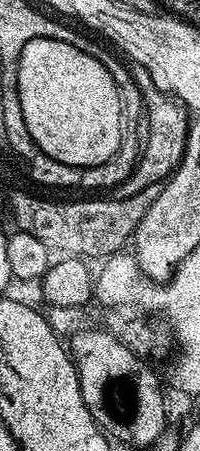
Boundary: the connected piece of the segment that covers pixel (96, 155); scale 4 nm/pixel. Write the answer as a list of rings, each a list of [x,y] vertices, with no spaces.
[[[53,39],[29,41],[21,49],[19,104],[25,117],[25,129],[29,129],[32,143],[67,167],[84,169],[99,166],[117,153],[121,141],[121,112],[120,102],[117,101],[117,85],[114,84],[106,65],[88,52],[82,52],[65,41]]]

